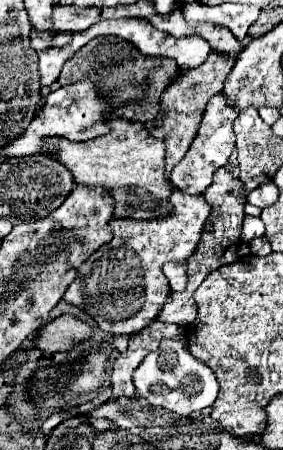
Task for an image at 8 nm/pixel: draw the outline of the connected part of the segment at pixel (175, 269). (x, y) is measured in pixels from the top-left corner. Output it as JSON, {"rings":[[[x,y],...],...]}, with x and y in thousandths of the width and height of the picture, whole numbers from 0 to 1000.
{"rings":[[[587,582],[580,587],[580,613],[601,627],[608,644],[650,644],[657,640],[657,591],[643,582]]]}

